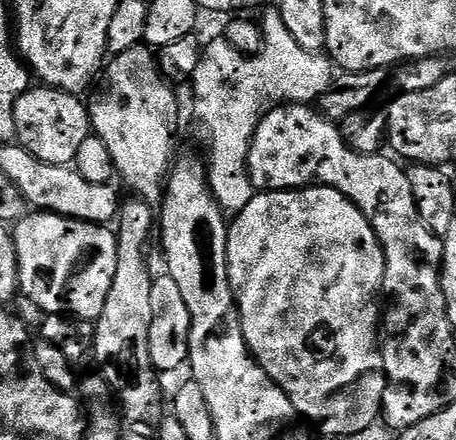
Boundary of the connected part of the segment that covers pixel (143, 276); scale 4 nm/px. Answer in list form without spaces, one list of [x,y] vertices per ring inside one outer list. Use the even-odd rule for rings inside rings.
[[[130,197],[130,200],[123,202],[118,208],[118,218],[116,220],[116,234],[118,236],[118,244],[116,245],[116,277],[112,277],[112,289],[108,289],[108,301],[104,301],[104,309],[100,313],[100,317],[94,323],[94,349],[92,352],[92,359],[98,362],[101,378],[106,380],[106,386],[110,388],[111,392],[118,395],[117,406],[120,408],[121,414],[126,415],[134,423],[151,423],[157,424],[164,414],[162,408],[162,387],[158,384],[160,373],[152,365],[152,353],[148,353],[148,329],[152,329],[152,285],[154,284],[154,275],[150,271],[150,263],[146,260],[146,246],[150,243],[150,234],[156,231],[156,211],[155,208],[149,207],[146,202],[137,197]]]

